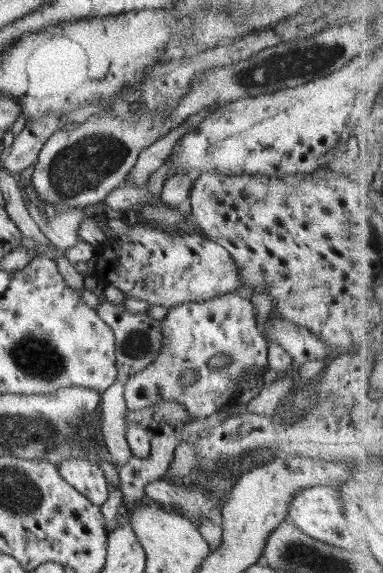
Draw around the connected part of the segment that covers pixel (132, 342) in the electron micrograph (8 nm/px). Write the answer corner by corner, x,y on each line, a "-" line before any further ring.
100,302
96,307
97,314
102,318
115,335
115,358
118,378
126,379
133,373
145,369
163,346
162,321
154,320
142,313
128,312
122,306
112,302

